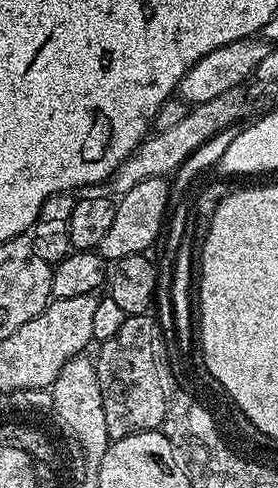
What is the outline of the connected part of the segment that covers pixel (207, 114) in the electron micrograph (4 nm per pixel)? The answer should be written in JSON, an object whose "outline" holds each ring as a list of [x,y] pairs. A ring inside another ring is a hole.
{"outline":[[[236,89],[229,93],[221,93],[221,97],[213,97],[213,101],[194,104],[185,113],[182,121],[164,131],[148,134],[142,145],[116,171],[111,174],[109,187],[115,190],[116,196],[129,193],[133,185],[141,185],[141,181],[161,179],[174,176],[179,166],[198,149],[212,142],[226,127],[231,127],[247,111],[246,90]]]}

